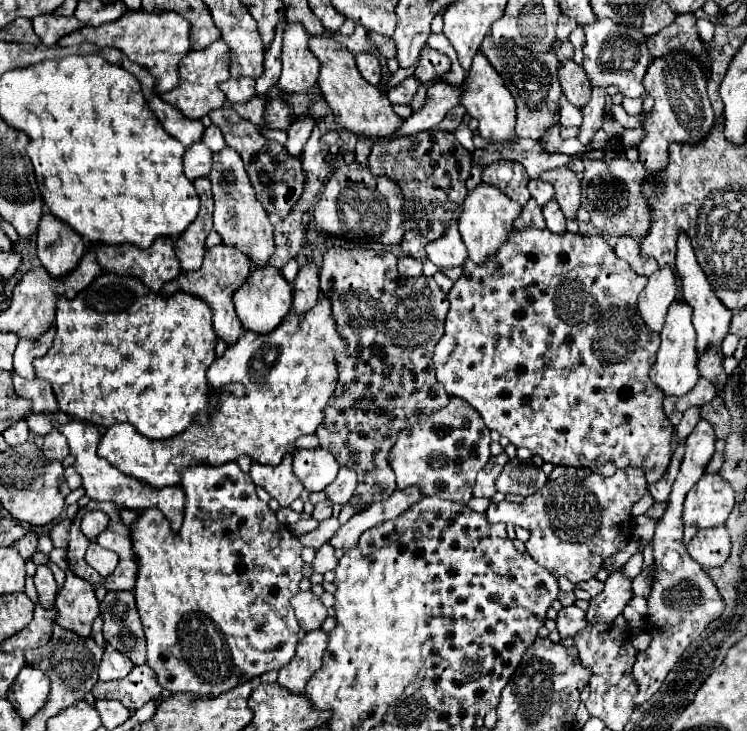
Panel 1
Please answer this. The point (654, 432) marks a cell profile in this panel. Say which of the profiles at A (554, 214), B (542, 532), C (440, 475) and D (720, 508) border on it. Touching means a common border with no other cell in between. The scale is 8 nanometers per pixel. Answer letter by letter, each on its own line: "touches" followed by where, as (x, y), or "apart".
A: touches (553, 231)
B: touches (623, 467)
C: touches (473, 408)
D: apart

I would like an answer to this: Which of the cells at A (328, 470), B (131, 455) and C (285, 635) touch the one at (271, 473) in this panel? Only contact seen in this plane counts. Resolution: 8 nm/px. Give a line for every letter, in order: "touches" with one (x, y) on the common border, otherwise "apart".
A: touches (294, 472)
B: touches (270, 464)
C: touches (252, 479)

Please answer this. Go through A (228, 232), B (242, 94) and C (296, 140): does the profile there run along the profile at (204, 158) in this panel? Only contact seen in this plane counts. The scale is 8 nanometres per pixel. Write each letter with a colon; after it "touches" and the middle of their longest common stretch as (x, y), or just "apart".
A: touches (211, 164)
B: apart
C: apart

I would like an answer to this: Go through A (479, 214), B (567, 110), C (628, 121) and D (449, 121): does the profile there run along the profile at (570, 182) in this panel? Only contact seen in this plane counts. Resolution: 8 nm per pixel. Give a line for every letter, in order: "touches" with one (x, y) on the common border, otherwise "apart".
A: apart
B: apart
C: apart
D: apart

